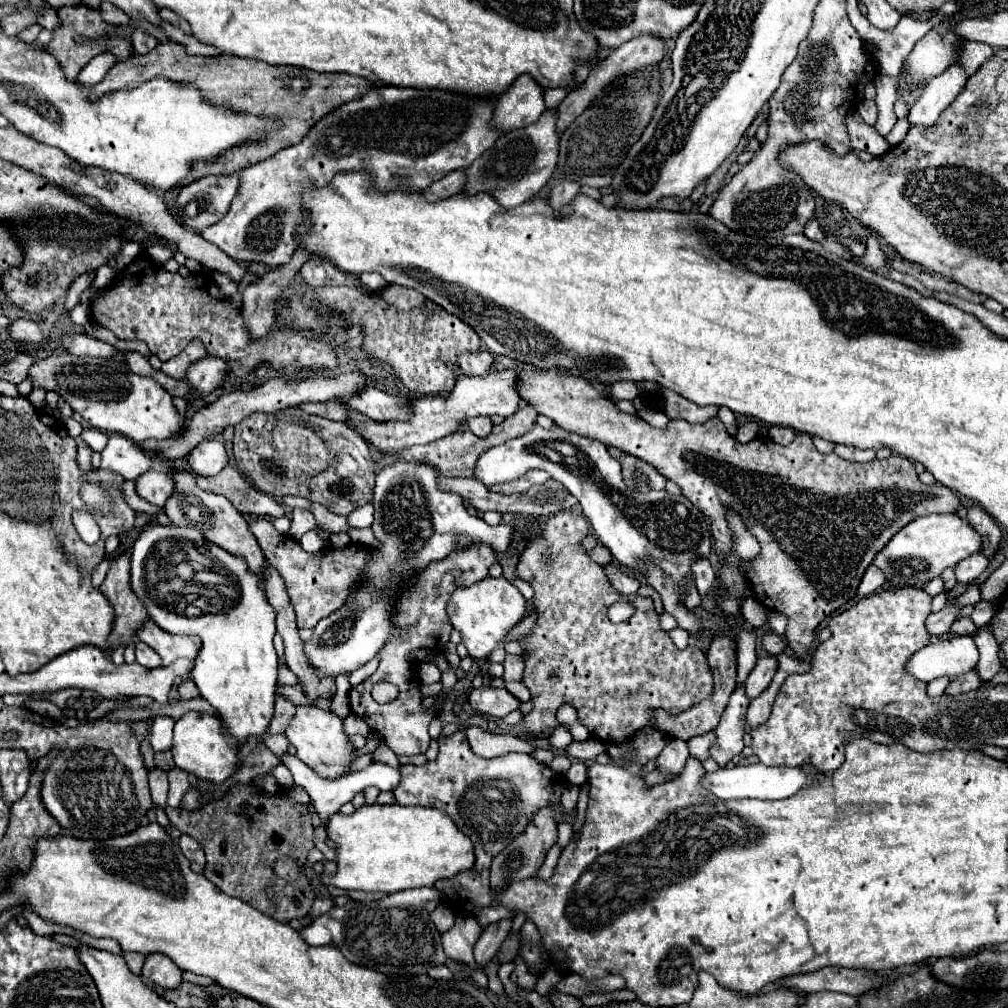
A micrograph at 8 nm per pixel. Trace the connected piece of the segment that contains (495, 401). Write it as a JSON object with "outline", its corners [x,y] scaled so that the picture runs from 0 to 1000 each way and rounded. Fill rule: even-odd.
{"outline":[[[489,368],[483,374],[463,374],[455,372],[449,390],[436,392],[436,394],[416,394],[410,398],[410,414],[408,418],[370,418],[370,420],[348,420],[354,430],[368,438],[376,447],[398,447],[408,441],[424,441],[434,436],[443,434],[445,430],[453,428],[455,422],[473,412],[497,412],[507,414],[513,410],[517,402],[517,392],[513,390],[513,368]]]}

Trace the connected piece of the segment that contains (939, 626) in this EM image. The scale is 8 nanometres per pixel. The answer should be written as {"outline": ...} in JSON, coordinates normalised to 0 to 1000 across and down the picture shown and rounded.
{"outline":[[[943,594],[932,608],[922,610],[920,614],[920,624],[924,630],[936,630],[941,626],[941,622],[945,620],[945,616],[949,614],[949,608],[953,606],[953,602],[949,600],[947,594]]]}

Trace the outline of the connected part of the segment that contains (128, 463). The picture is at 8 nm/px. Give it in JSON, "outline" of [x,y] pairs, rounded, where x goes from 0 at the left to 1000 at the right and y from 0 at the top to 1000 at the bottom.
{"outline":[[[110,432],[106,443],[100,449],[100,463],[120,469],[124,475],[136,475],[140,469],[152,463],[150,453],[122,432]]]}

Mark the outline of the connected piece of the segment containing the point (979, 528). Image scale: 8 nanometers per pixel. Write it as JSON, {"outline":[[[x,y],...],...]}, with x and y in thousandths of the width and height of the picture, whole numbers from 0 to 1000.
{"outline":[[[965,501],[961,507],[959,507],[959,517],[961,521],[973,531],[975,535],[975,541],[973,541],[973,551],[977,551],[979,555],[985,553],[985,549],[989,547],[991,543],[991,537],[993,537],[993,525],[989,521],[989,517],[985,513],[981,513],[973,503]]]}

